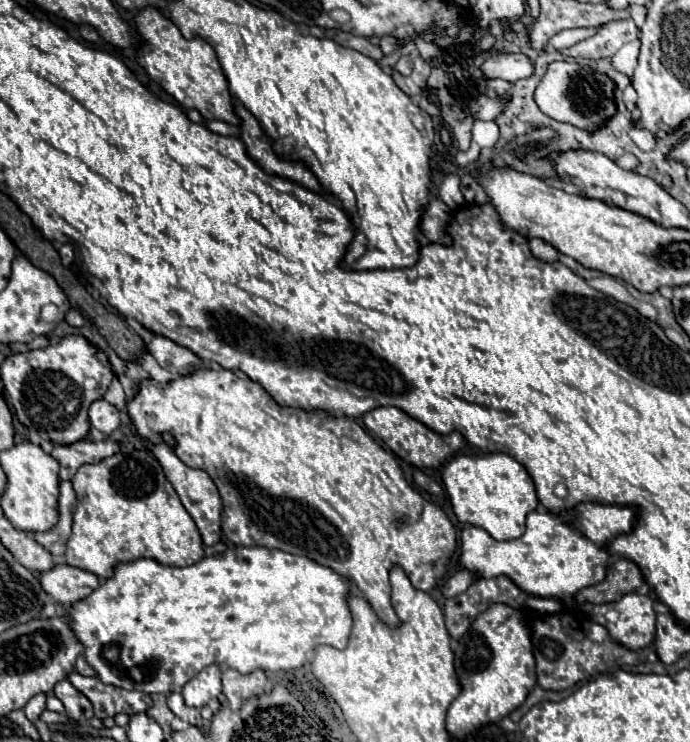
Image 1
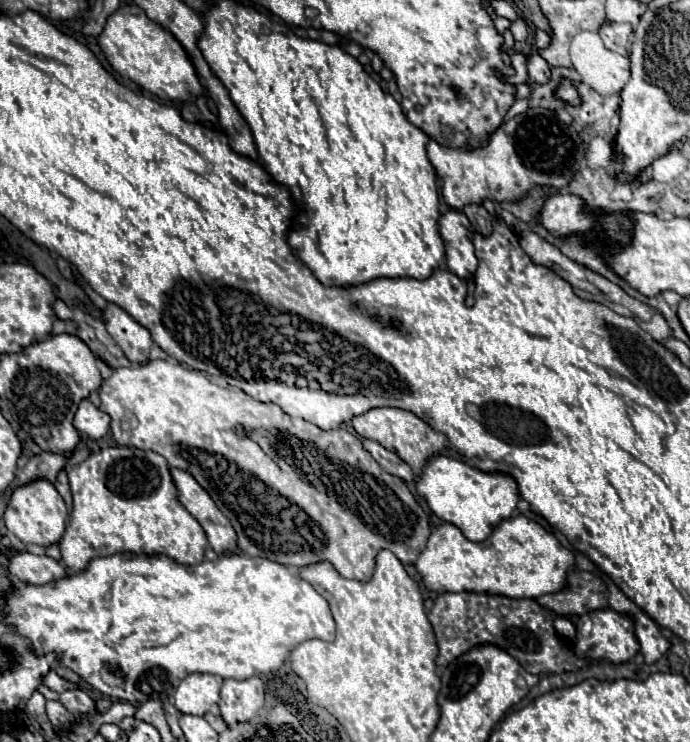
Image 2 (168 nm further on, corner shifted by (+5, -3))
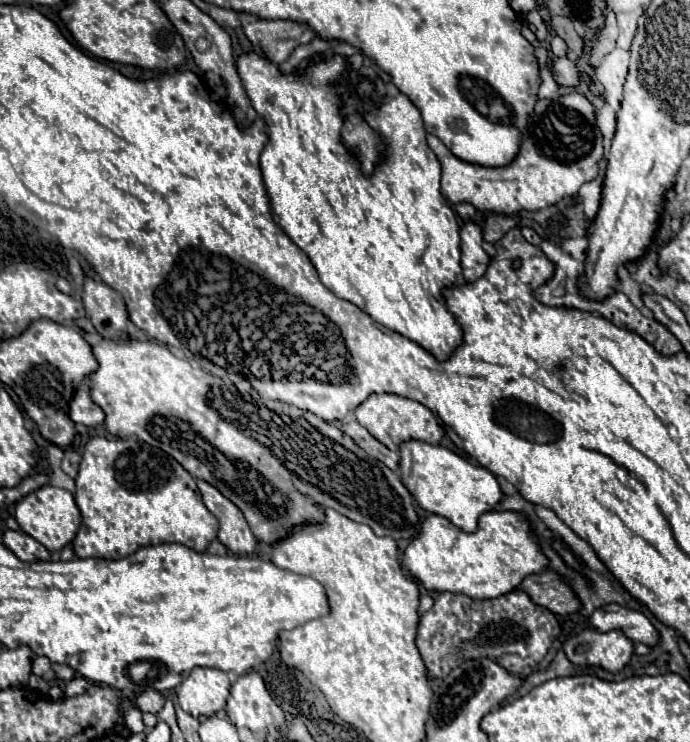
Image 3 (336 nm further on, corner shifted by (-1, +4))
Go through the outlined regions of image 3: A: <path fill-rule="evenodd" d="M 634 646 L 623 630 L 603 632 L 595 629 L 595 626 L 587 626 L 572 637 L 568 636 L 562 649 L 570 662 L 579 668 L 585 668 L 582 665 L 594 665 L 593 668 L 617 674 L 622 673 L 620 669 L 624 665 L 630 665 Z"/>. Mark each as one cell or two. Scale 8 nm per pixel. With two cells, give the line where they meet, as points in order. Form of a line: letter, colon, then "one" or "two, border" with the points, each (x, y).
A: one

